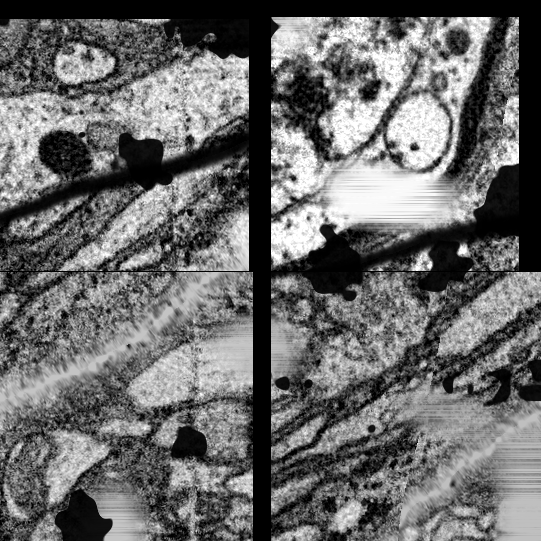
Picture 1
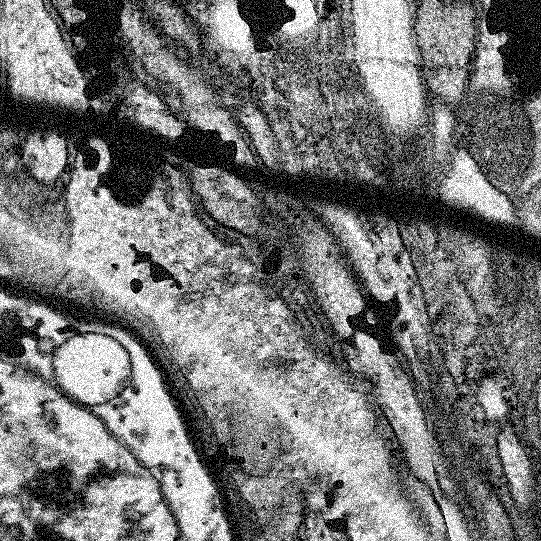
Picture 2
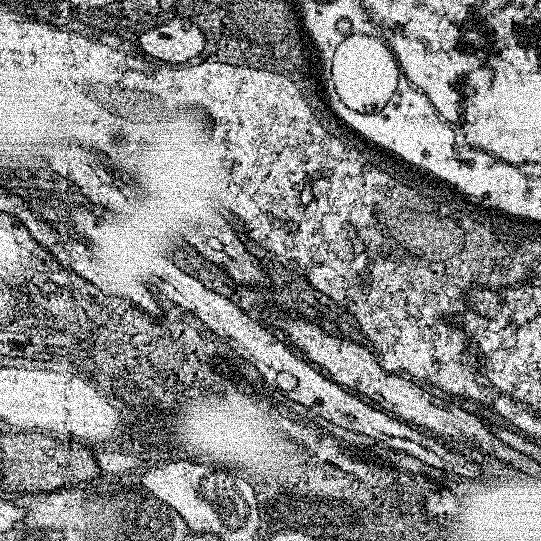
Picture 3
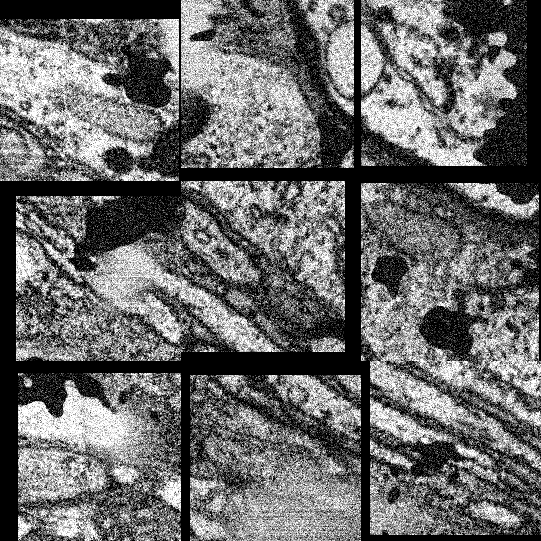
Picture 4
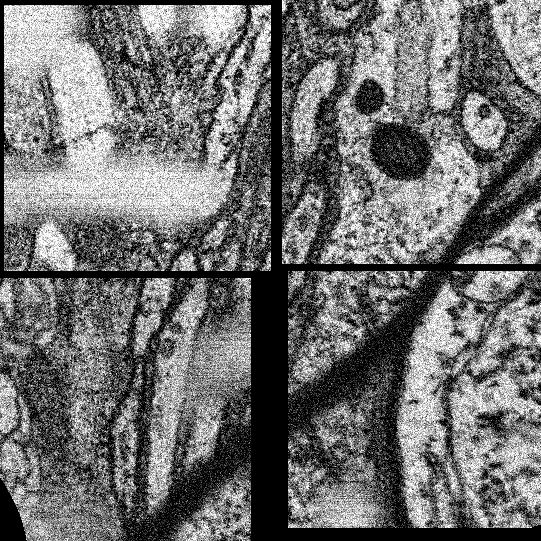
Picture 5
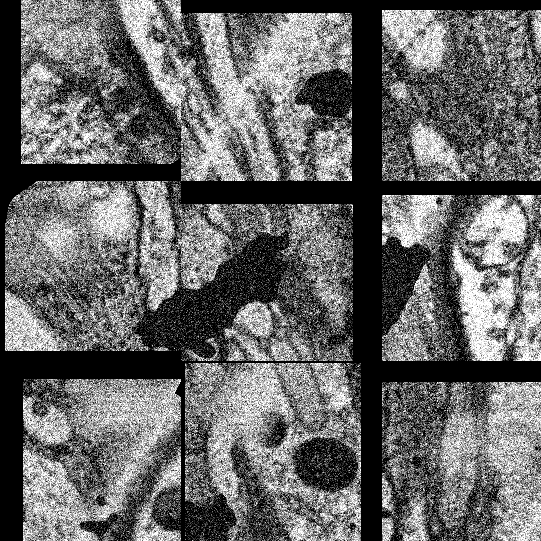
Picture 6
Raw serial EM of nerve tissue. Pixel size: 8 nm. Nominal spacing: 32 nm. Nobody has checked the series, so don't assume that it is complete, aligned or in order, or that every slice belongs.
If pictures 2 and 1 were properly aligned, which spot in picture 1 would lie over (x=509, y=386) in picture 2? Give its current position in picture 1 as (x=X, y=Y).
(x=362, y=535)

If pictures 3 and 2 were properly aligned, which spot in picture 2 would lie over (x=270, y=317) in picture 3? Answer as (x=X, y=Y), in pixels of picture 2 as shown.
(x=322, y=252)

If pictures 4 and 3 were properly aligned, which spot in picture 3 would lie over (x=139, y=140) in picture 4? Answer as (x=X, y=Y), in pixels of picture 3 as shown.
(x=141, y=121)

